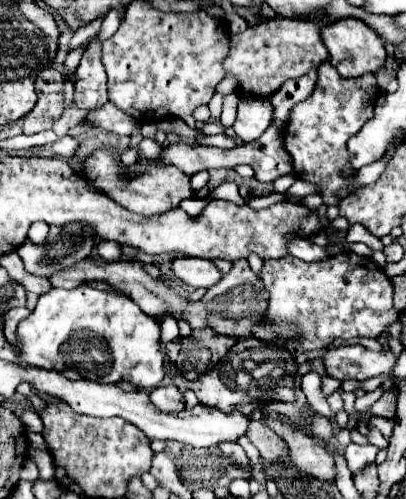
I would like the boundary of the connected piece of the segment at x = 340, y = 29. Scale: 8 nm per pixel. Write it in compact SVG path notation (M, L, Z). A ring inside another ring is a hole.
M344 18L340 22L324 24L322 38L324 38L324 44L328 46L330 62L336 66L336 70L344 78L358 78L362 74L376 74L386 62L386 48L382 44L382 38L370 26L366 26L362 20L356 20L356 18L346 20Z

